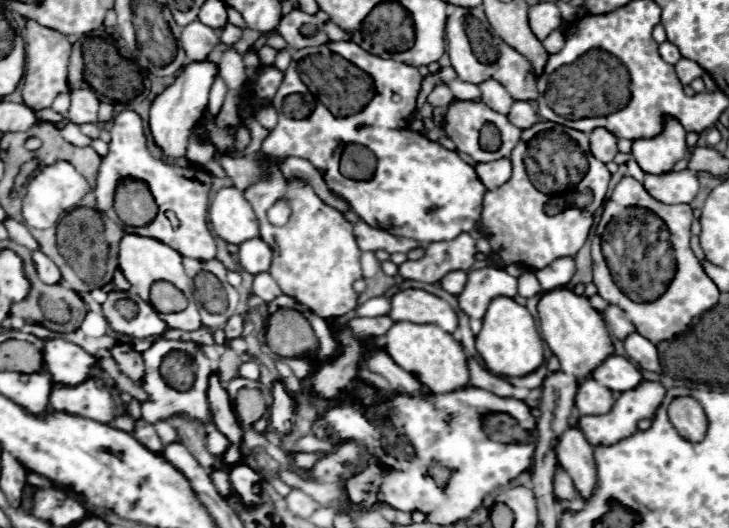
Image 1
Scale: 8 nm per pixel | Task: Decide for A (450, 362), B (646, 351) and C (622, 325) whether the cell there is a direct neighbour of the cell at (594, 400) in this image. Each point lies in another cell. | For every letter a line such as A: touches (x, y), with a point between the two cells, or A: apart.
A: apart
B: apart
C: apart

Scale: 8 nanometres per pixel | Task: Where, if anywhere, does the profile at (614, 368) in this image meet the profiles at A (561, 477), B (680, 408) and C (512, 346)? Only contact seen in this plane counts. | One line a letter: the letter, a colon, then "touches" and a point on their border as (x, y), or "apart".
A: apart
B: apart
C: apart

